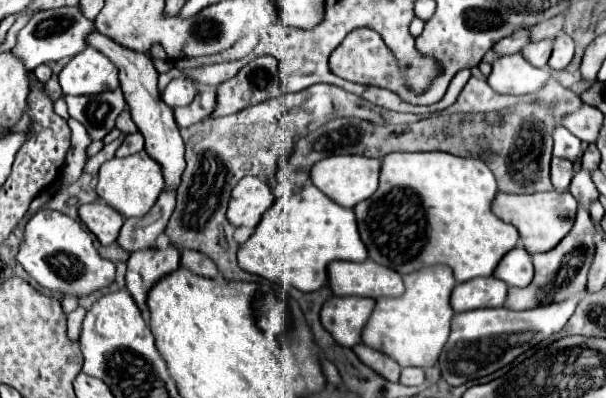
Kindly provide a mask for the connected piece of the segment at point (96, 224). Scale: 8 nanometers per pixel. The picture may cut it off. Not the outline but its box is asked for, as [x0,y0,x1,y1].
[79,203,123,245]

